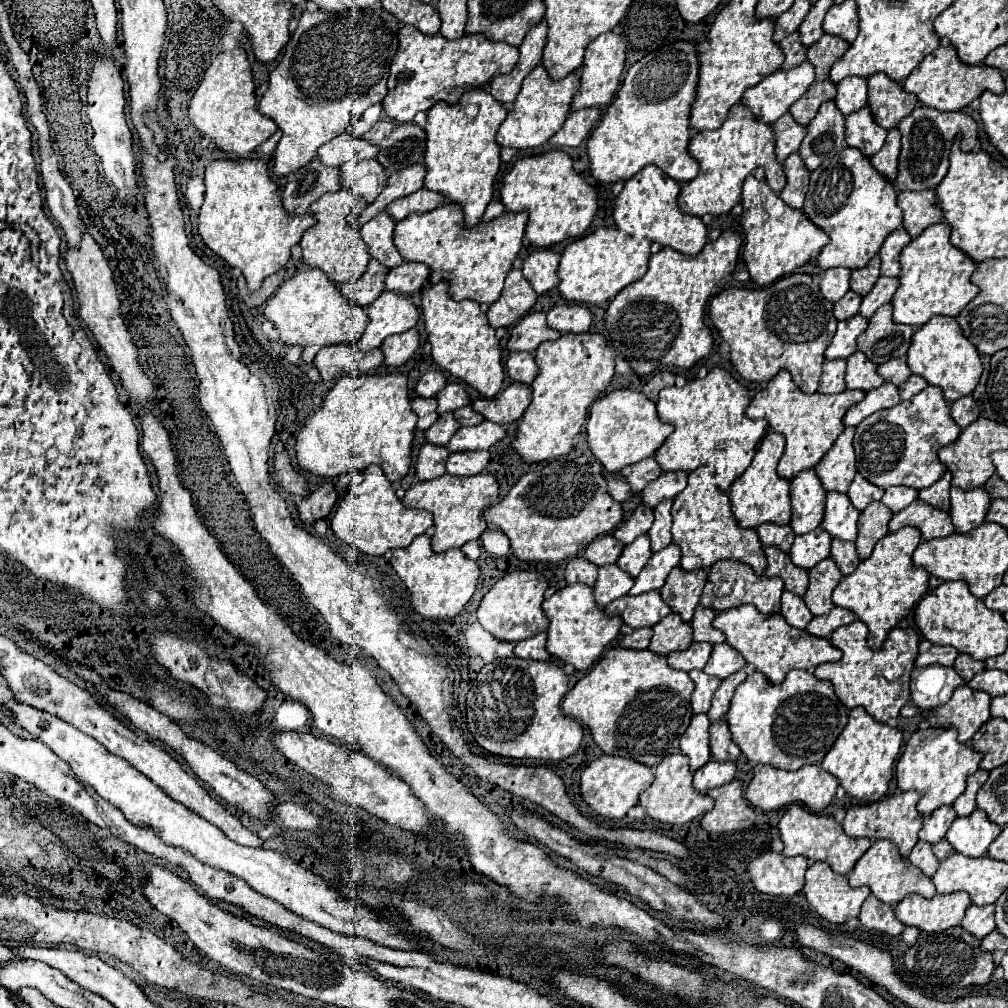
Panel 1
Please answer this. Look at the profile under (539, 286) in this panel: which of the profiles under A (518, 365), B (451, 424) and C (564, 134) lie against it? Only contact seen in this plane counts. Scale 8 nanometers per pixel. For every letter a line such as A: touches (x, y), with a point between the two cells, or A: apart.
A: apart
B: apart
C: apart

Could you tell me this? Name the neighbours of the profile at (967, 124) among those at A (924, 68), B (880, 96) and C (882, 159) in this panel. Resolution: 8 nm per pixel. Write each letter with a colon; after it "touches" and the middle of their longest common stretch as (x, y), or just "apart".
A: touches (939, 109)
B: touches (907, 115)
C: touches (898, 154)

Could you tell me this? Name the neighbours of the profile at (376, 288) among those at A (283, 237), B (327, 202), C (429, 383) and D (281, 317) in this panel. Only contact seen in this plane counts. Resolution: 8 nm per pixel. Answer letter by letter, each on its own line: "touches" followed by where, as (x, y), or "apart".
A: apart
B: touches (357, 277)
C: apart
D: touches (350, 301)

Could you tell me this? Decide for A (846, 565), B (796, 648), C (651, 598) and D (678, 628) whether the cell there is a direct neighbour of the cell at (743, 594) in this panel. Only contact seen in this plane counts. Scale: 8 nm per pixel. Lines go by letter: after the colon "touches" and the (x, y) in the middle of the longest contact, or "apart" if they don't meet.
A: apart
B: touches (752, 605)
C: apart
D: apart

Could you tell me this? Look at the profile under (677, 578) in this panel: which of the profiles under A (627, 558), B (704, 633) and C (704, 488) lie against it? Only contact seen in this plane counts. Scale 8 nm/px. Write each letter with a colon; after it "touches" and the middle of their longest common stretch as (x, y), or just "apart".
A: apart
B: touches (693, 612)
C: touches (692, 570)

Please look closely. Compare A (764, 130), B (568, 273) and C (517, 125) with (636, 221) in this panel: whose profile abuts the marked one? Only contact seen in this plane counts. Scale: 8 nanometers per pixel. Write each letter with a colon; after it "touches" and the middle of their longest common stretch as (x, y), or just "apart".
A: touches (682, 211)
B: touches (632, 235)
C: apart

